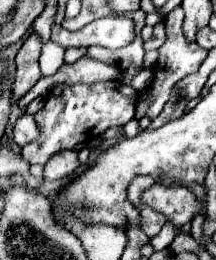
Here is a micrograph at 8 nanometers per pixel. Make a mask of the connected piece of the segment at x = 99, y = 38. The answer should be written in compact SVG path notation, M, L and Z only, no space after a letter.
M109 16L87 24L77 32L69 32L53 24L51 40L63 48L71 46L105 46L111 50L123 48L135 38L135 22L127 16Z

